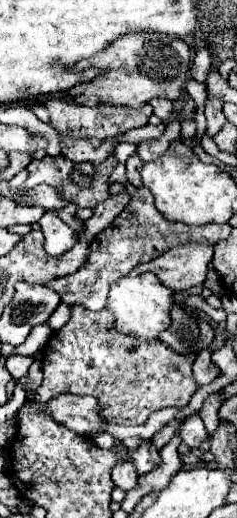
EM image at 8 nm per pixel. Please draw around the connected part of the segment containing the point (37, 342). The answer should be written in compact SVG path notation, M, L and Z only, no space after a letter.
M46 322L33 327L25 342L16 347L17 353L24 356L33 355L41 346L45 346L51 334Z

